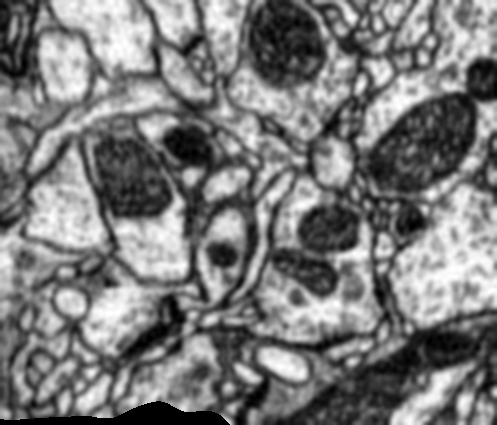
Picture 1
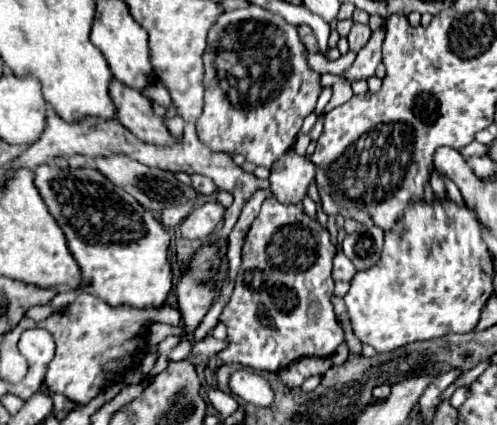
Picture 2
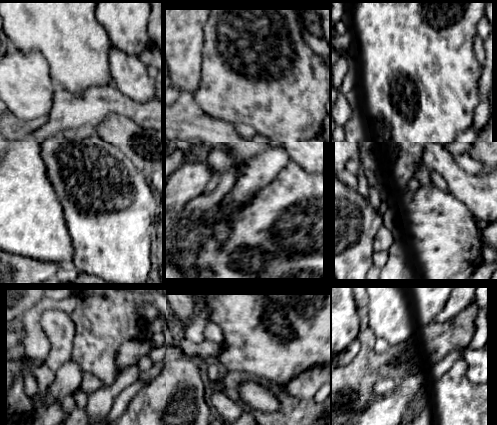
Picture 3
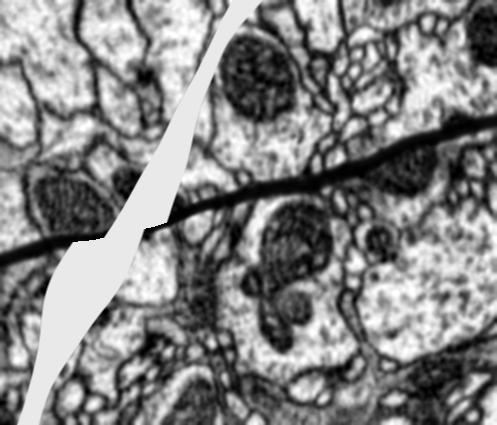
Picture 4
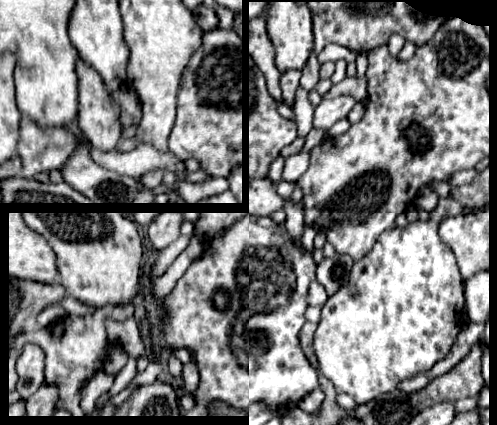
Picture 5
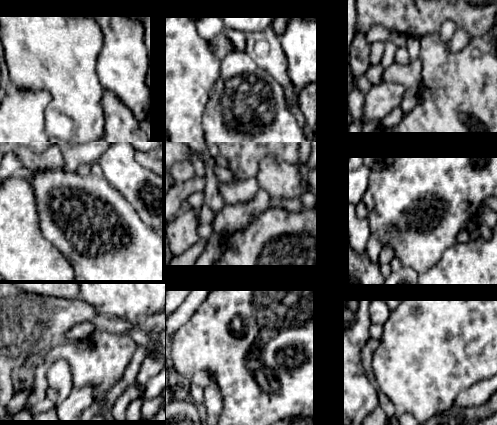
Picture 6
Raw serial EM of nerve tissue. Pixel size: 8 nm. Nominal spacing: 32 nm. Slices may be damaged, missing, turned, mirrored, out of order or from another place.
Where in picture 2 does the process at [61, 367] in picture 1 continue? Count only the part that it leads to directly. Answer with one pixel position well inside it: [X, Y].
[35, 411]

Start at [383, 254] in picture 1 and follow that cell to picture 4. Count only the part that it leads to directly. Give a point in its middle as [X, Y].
[356, 264]

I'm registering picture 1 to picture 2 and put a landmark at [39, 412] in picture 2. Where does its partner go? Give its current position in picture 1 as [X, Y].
[69, 373]

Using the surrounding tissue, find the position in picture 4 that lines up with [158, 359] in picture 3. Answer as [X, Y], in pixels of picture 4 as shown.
[165, 370]

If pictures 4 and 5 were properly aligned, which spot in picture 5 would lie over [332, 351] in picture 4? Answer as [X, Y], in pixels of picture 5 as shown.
[289, 381]

